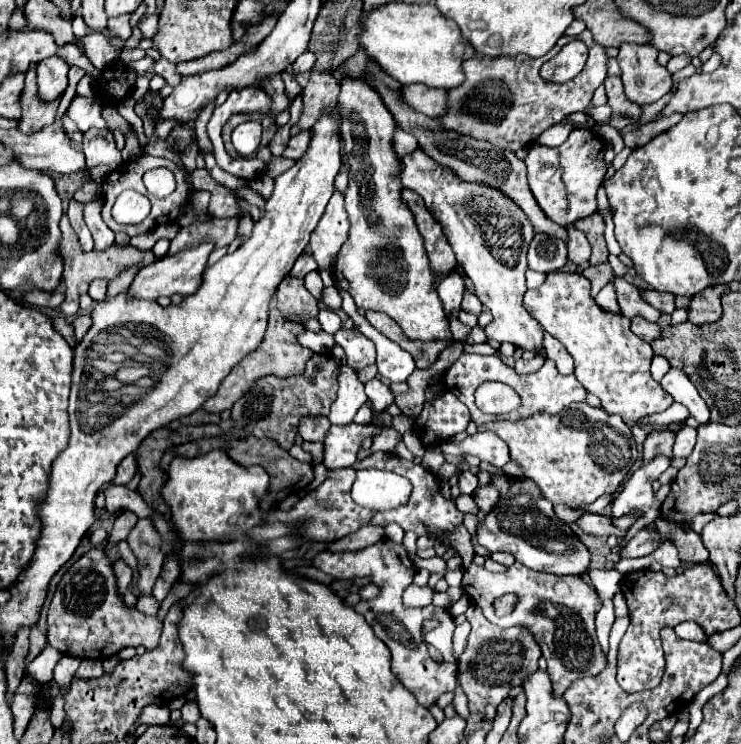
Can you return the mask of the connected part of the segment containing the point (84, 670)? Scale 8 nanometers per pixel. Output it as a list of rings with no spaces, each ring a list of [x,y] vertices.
[[[85,659],[85,661],[81,661],[81,665],[79,665],[79,669],[77,669],[75,675],[81,677],[81,679],[99,677],[99,675],[103,675],[103,665],[97,659]]]

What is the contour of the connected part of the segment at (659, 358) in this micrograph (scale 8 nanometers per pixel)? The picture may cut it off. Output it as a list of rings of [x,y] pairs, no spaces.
[[[653,355],[653,361],[651,361],[651,375],[655,381],[659,381],[669,369],[669,363],[663,355]]]

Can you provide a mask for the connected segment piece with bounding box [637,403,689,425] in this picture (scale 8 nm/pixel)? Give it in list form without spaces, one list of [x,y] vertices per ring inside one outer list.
[[[673,403],[673,405],[667,407],[663,413],[657,413],[657,415],[645,417],[645,419],[639,419],[637,423],[641,423],[641,425],[649,425],[649,423],[665,425],[665,423],[679,423],[679,421],[685,421],[687,417],[689,417],[689,411],[687,411],[683,405]]]

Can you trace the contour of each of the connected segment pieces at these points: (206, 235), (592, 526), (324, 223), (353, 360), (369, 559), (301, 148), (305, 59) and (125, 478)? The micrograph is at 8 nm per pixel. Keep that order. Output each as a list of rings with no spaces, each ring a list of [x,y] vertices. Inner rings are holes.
[[[241,215],[225,217],[225,219],[209,217],[205,221],[195,221],[187,227],[181,227],[177,237],[171,241],[167,255],[175,255],[175,251],[181,251],[185,247],[197,247],[203,241],[215,243],[215,249],[227,247],[237,237],[239,221],[241,221]]]
[[[585,513],[585,515],[581,515],[577,519],[577,525],[585,533],[589,533],[589,535],[603,535],[603,537],[625,535],[625,531],[617,529],[609,517],[603,517],[603,515],[597,515],[597,513]]]
[[[335,191],[309,243],[313,257],[319,265],[319,271],[333,267],[337,251],[347,241],[347,231],[349,231],[349,221],[347,221],[347,211],[343,209],[343,195]]]
[[[339,329],[337,333],[333,333],[333,337],[343,347],[349,367],[359,371],[359,369],[375,363],[375,345],[371,339],[363,337],[361,333],[347,331],[347,329]]]
[[[381,539],[375,545],[369,545],[367,549],[361,549],[355,553],[351,553],[351,551],[345,551],[341,555],[339,553],[335,553],[335,555],[333,553],[317,553],[313,557],[313,565],[335,580],[363,578],[369,575],[373,579],[373,583],[381,589],[379,597],[375,597],[371,601],[361,601],[359,605],[355,605],[355,611],[367,619],[367,623],[373,627],[375,635],[391,649],[391,669],[393,669],[395,677],[415,695],[415,699],[423,707],[429,709],[431,705],[435,705],[435,701],[443,693],[455,691],[457,665],[451,661],[445,661],[445,663],[433,661],[427,651],[427,643],[423,641],[423,635],[421,635],[425,621],[449,617],[449,613],[445,609],[433,607],[433,605],[421,607],[421,609],[403,607],[401,593],[407,585],[411,585],[411,577],[415,575],[415,565],[409,559],[403,545],[391,543],[389,539]]]
[[[301,131],[299,135],[291,137],[291,141],[289,141],[289,145],[287,145],[287,149],[285,149],[283,157],[289,157],[289,159],[299,159],[299,157],[307,151],[311,135],[313,135],[311,131]]]
[[[305,51],[305,53],[291,65],[291,69],[293,69],[293,77],[299,75],[299,73],[303,73],[303,71],[311,71],[313,63],[315,63],[315,55],[313,55],[311,51]]]
[[[127,455],[117,467],[117,475],[115,475],[113,483],[127,485],[133,479],[133,475],[135,475],[135,461],[133,461],[133,455]]]

